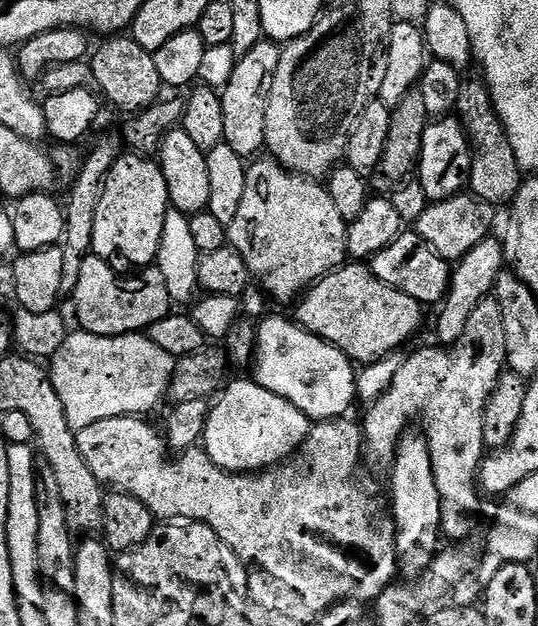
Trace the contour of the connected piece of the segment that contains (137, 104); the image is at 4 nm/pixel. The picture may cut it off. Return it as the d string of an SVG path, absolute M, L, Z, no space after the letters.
M111 37L100 43L103 44L96 49L95 56L93 51L89 62L95 87L101 92L102 98L106 102L108 99L117 110L127 111L126 113L147 110L160 98L159 91L164 90L154 54L141 49L141 45L137 45L137 41L130 37Z

